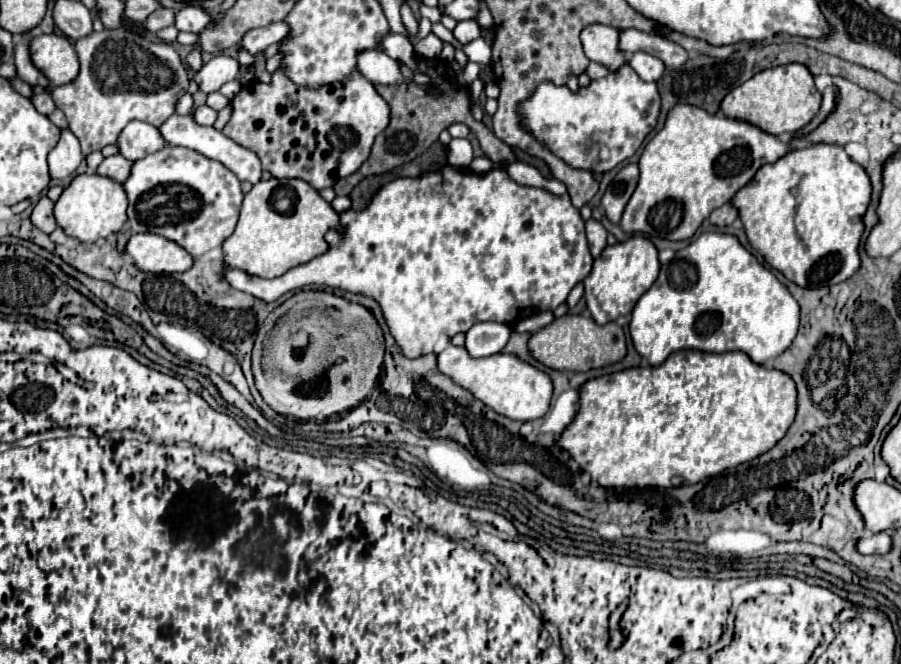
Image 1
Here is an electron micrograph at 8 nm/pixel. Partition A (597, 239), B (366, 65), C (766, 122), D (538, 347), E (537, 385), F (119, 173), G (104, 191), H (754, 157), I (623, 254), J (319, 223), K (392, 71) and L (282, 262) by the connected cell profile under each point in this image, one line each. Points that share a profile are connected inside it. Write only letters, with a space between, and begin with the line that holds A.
A
B K
C
D
E
F
G
H
I
J L

